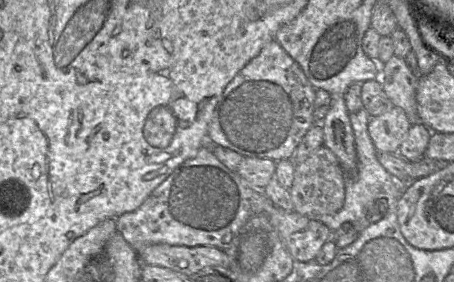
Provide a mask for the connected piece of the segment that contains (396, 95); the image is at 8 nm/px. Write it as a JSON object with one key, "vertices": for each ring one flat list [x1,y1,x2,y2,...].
{"vertices":[[393,55,384,66,382,88,393,105,401,108,411,125,422,123,418,118,416,91,419,73,412,72,405,59]]}

